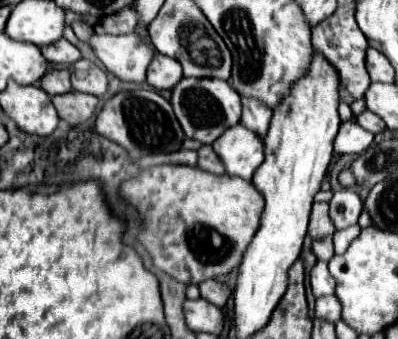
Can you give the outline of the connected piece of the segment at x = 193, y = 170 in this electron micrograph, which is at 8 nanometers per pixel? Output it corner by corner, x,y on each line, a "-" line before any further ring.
169,163
142,169
138,178
122,184
120,194
126,202
136,206
146,220
146,230
138,240
152,254
154,266
178,282
188,284
200,284
208,278
220,278
232,272
244,256
244,246
248,246
252,234
256,234
256,226
260,226
260,210
264,210
264,198
260,198
260,192
252,182
228,174
216,176
200,170
198,166

